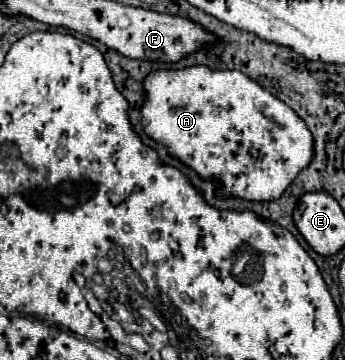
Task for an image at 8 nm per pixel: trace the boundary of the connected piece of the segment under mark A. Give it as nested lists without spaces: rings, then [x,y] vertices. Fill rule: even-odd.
[[[207,66],[153,70],[145,76],[143,90],[145,100],[139,112],[145,134],[163,144],[173,158],[195,170],[199,178],[217,182],[217,198],[233,196],[249,202],[273,202],[281,198],[285,188],[311,162],[313,138],[305,122],[239,70],[211,70]]]

